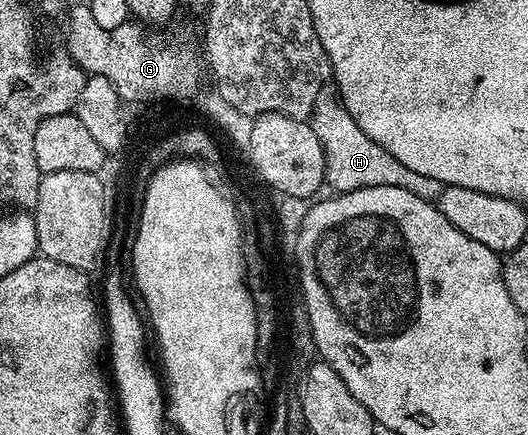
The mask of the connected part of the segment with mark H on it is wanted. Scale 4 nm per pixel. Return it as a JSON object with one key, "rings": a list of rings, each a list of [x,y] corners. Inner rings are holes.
{"rings":[[[333,81],[326,82],[324,88],[320,88],[320,96],[316,96],[316,104],[308,121],[316,132],[316,140],[320,140],[324,148],[325,183],[335,194],[356,192],[360,188],[404,188],[404,192],[412,192],[412,196],[420,196],[420,200],[434,202],[444,189],[442,183],[432,176],[420,176],[420,172],[404,168],[404,164],[400,164],[396,156],[384,152],[384,148],[380,148],[376,140],[364,136],[360,124],[356,124],[356,120],[352,120],[352,116],[346,111]]]}

